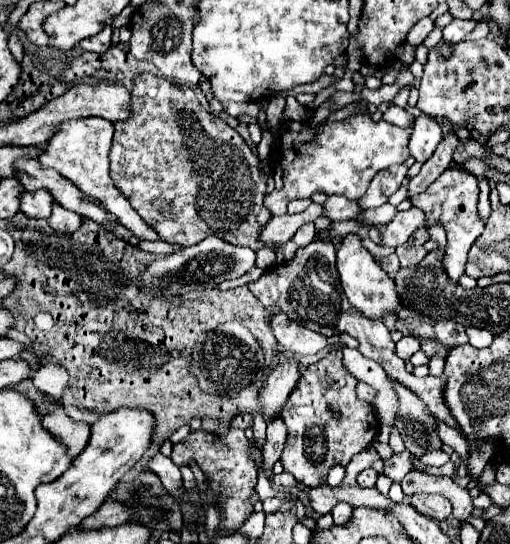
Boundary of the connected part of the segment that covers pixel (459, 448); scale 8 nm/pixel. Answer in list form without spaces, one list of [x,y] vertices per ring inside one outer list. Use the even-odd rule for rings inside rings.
[[[433,416],[433,422],[435,422],[435,430],[437,430],[441,442],[443,442],[443,444],[449,444],[461,458],[467,460],[469,448],[467,448],[467,444],[465,444],[465,438],[461,436],[461,430],[459,430],[459,428],[453,428],[453,426],[449,426],[449,424],[445,424],[445,422],[439,420],[437,416]]]

